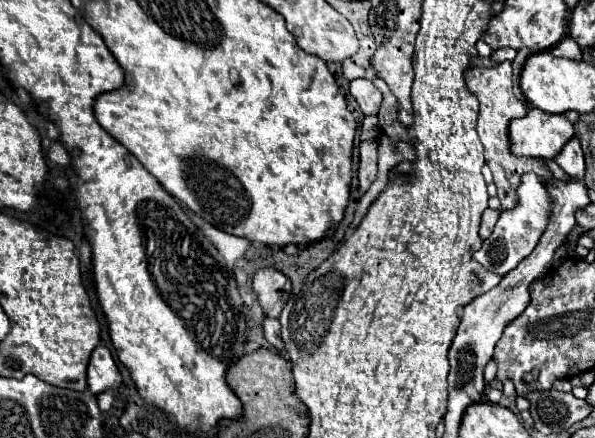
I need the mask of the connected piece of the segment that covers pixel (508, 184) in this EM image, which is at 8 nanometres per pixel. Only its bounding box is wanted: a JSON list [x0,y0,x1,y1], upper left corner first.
[465,62,553,210]

